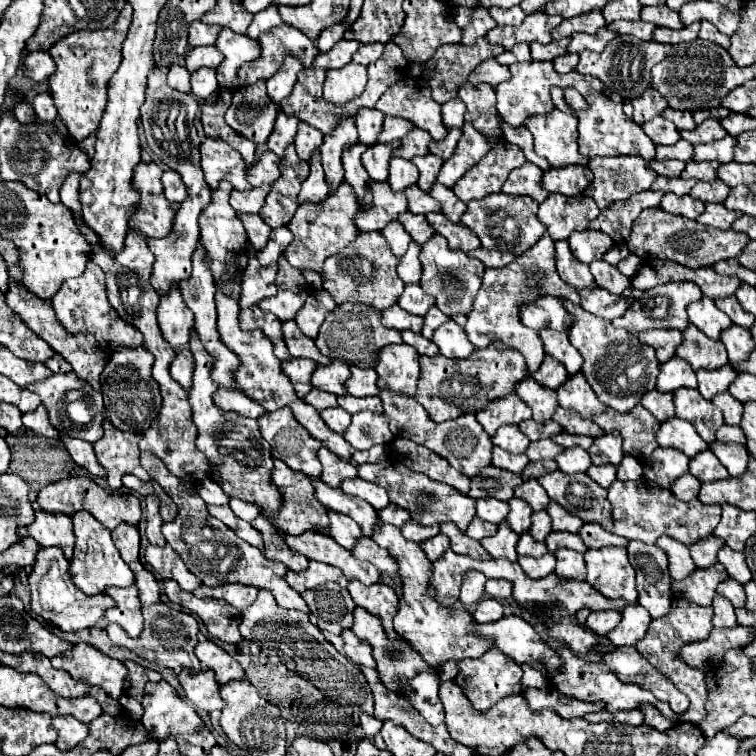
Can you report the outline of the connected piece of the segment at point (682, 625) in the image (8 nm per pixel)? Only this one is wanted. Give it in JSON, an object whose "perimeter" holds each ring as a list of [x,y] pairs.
{"perimeter":[[[679,600],[679,604],[673,604],[669,614],[665,614],[663,618],[657,618],[657,620],[651,620],[649,624],[649,630],[647,634],[643,636],[643,640],[637,642],[637,652],[643,654],[649,664],[653,668],[657,668],[667,680],[671,680],[679,692],[683,692],[689,700],[691,700],[691,706],[687,712],[683,712],[679,716],[681,722],[691,722],[691,724],[699,724],[703,718],[705,718],[705,702],[707,702],[707,696],[709,696],[709,690],[707,690],[707,682],[705,682],[705,674],[703,672],[697,672],[695,668],[691,668],[689,664],[685,664],[679,656],[681,648],[695,642],[695,640],[705,640],[705,636],[709,636],[713,624],[711,624],[711,618],[713,618],[713,608],[707,606],[697,606],[697,604],[689,604],[685,600]]]}

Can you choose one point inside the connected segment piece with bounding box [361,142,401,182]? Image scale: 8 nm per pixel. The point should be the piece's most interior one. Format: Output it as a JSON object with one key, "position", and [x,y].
{"position":[376,159]}

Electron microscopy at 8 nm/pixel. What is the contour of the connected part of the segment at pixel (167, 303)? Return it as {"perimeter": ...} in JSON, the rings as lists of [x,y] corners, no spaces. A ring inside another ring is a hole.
{"perimeter":[[[173,288],[167,296],[161,296],[157,318],[159,318],[159,328],[173,350],[189,344],[195,322],[193,322],[193,312],[189,312],[185,302],[181,300],[179,290]]]}

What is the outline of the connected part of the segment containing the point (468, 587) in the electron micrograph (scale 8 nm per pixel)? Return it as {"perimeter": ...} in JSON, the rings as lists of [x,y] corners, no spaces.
{"perimeter":[[[467,572],[467,574],[465,574],[465,580],[463,580],[463,584],[461,584],[459,602],[461,602],[467,610],[475,608],[477,600],[481,600],[481,598],[485,596],[485,582],[487,582],[487,578],[485,578],[485,574],[481,574],[481,572]]]}

